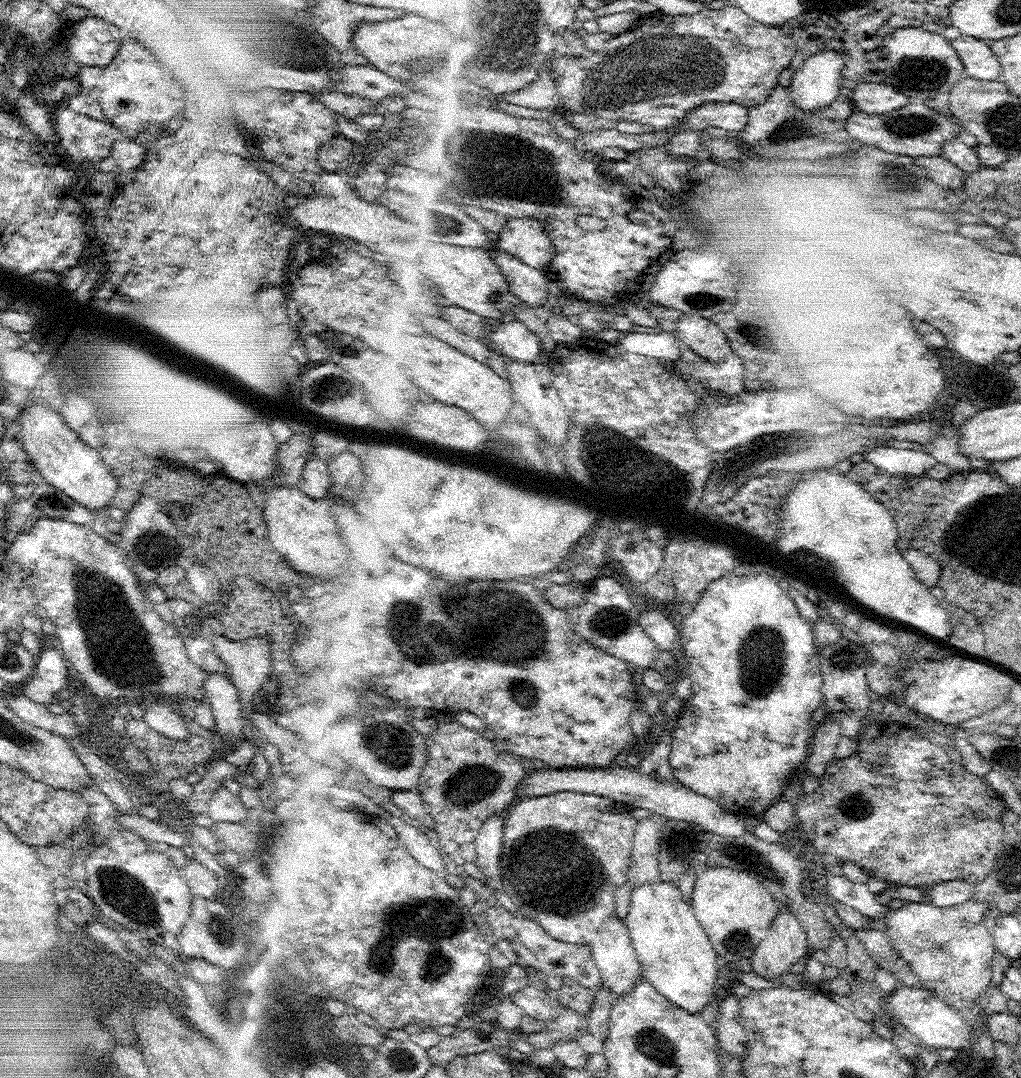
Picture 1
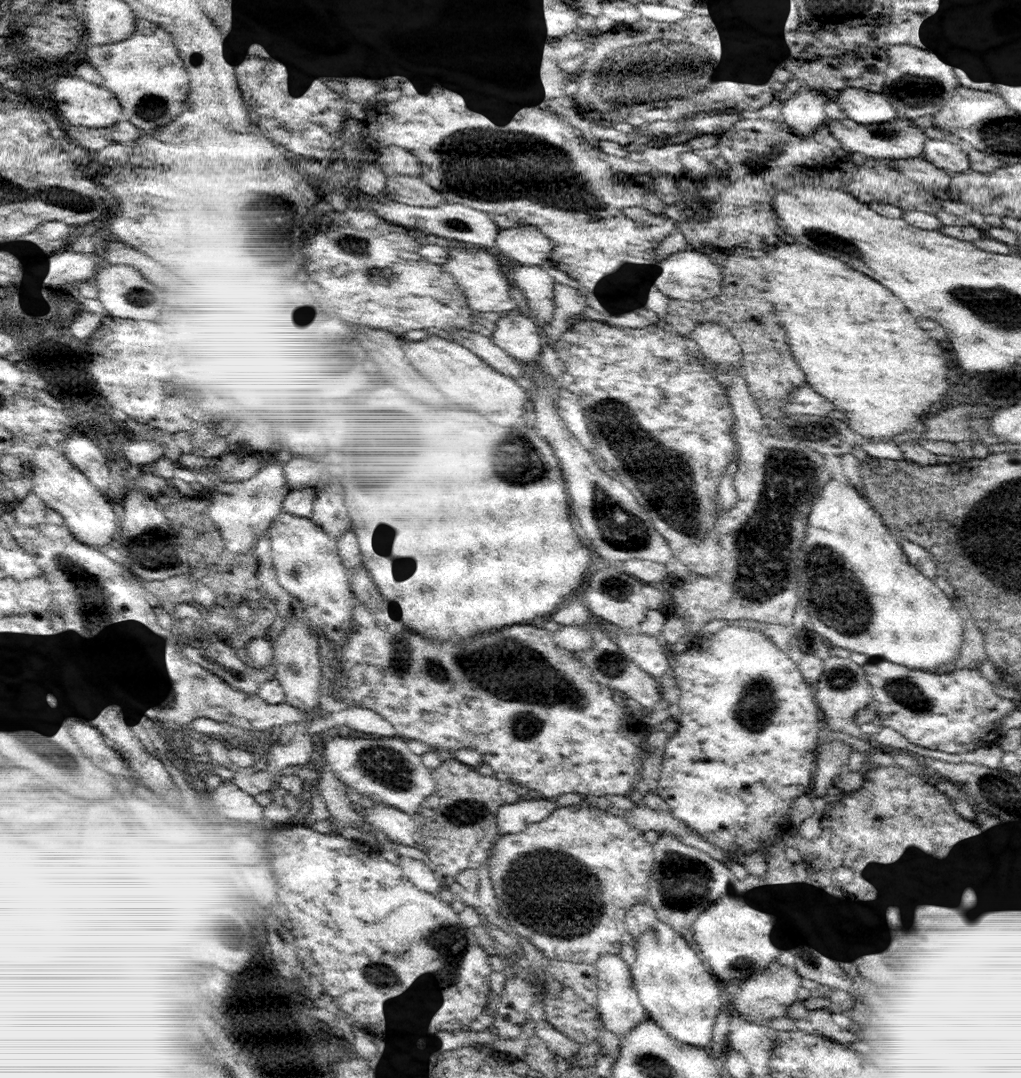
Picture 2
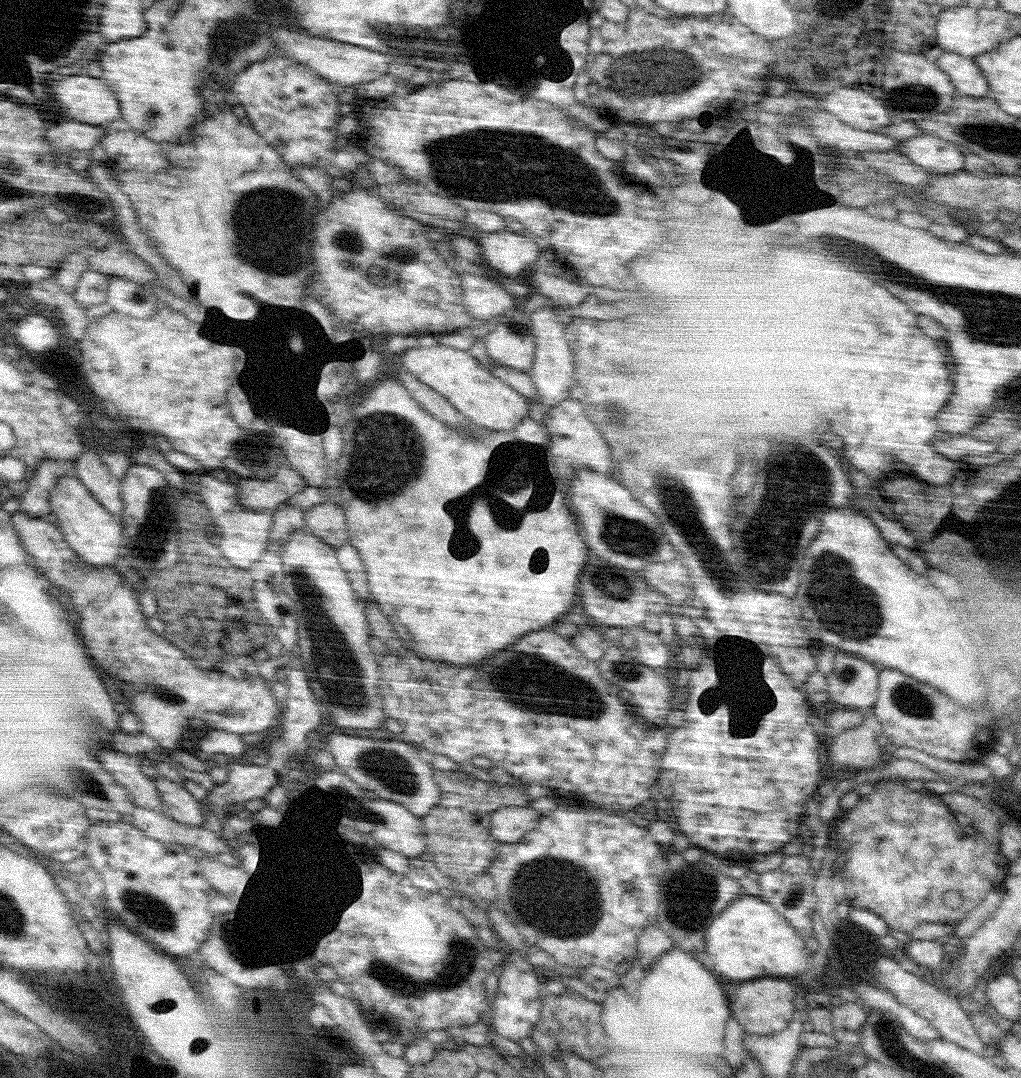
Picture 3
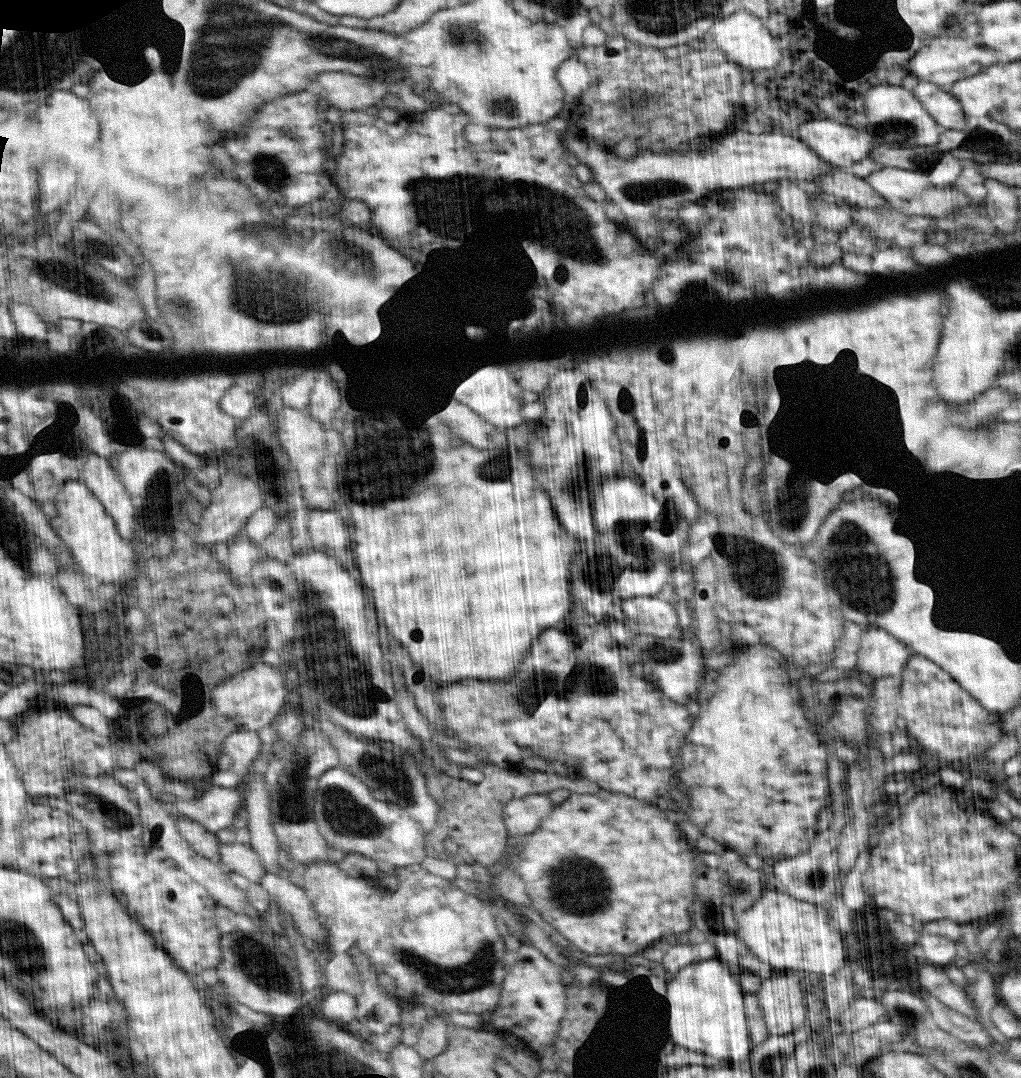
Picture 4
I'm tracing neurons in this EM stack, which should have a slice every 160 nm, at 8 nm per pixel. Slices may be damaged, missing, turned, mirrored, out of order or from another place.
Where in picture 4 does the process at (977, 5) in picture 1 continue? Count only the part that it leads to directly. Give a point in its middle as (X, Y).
(941, 63)

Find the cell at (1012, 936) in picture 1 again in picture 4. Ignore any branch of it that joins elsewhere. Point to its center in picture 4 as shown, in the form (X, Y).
(1020, 991)

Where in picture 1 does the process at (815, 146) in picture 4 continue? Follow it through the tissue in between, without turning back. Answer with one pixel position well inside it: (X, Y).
(875, 99)

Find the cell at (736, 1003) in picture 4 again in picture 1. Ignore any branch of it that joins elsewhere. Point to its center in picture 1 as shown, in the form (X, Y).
(677, 959)

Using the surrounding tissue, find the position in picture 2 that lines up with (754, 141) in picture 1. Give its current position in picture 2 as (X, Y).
(755, 144)

